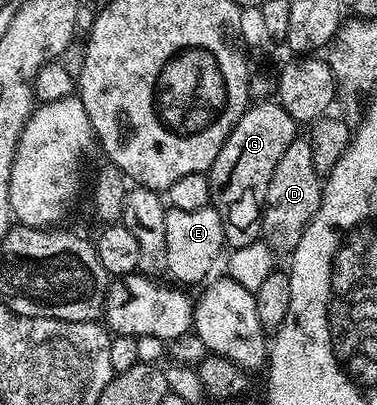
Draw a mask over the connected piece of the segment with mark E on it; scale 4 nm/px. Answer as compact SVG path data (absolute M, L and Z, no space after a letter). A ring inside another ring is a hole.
M211 207L198 211L178 211L169 208L165 221L166 256L169 264L167 276L172 276L176 280L173 282L184 287L200 284L203 286L205 283L211 282L221 272L222 258L226 253L222 219L218 215L218 211Z

